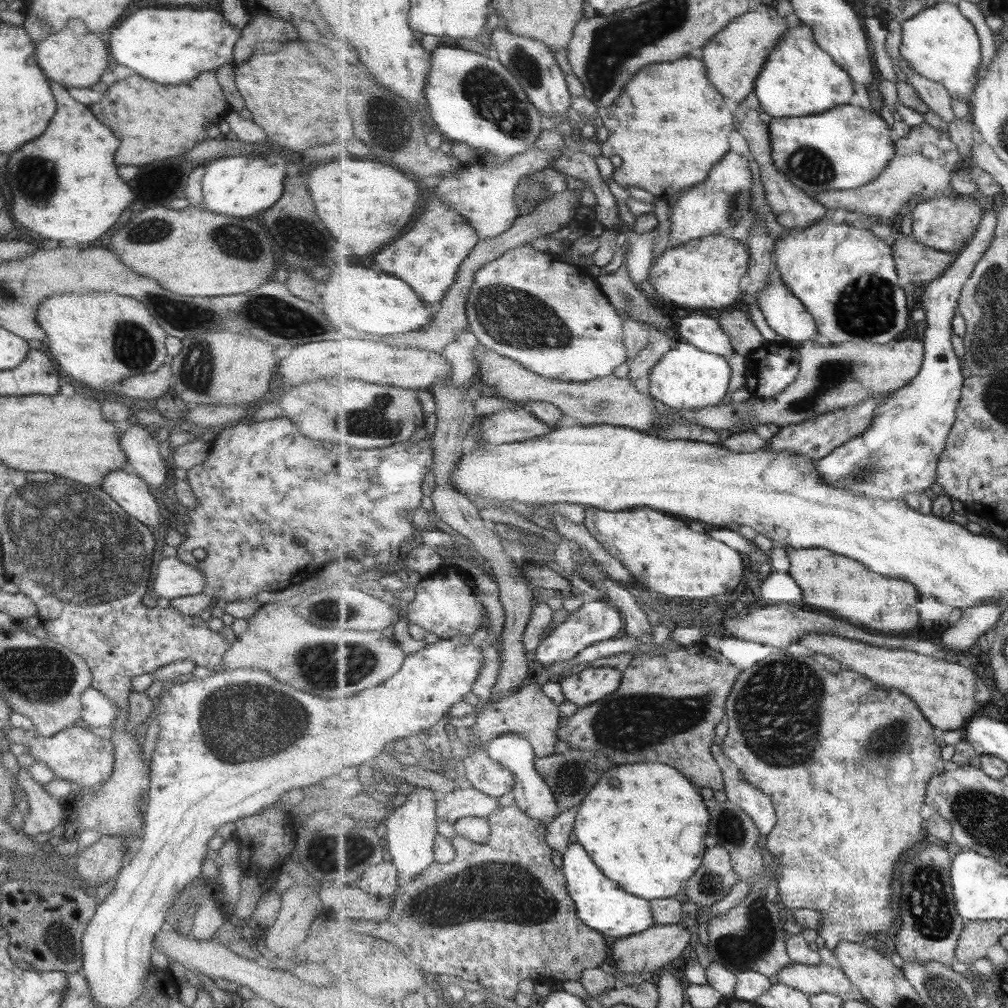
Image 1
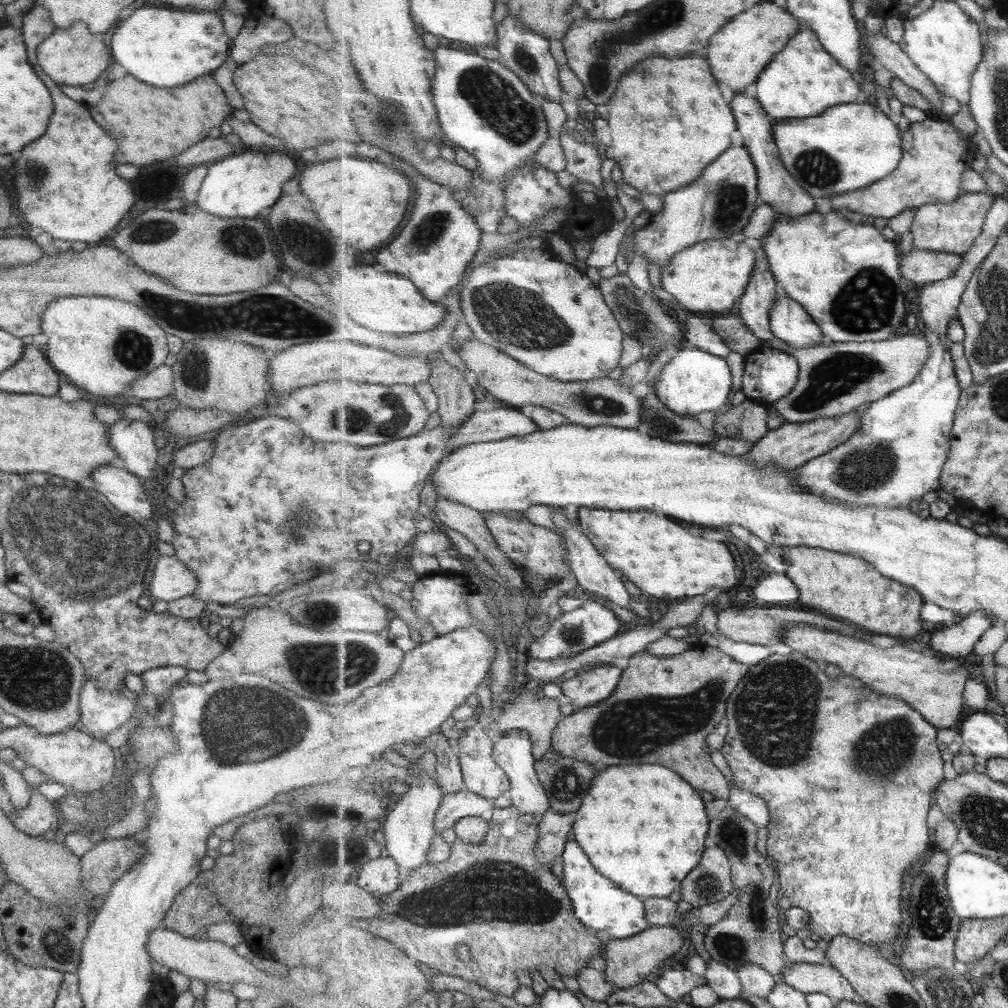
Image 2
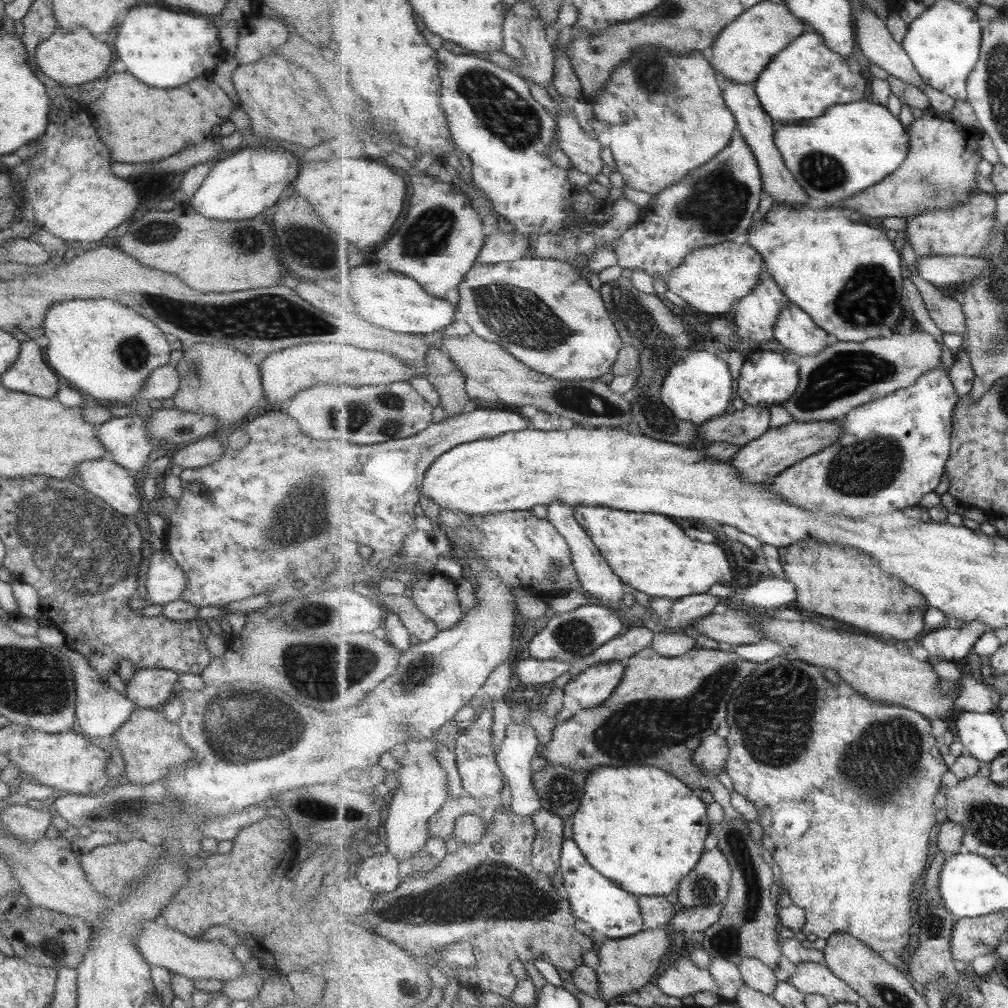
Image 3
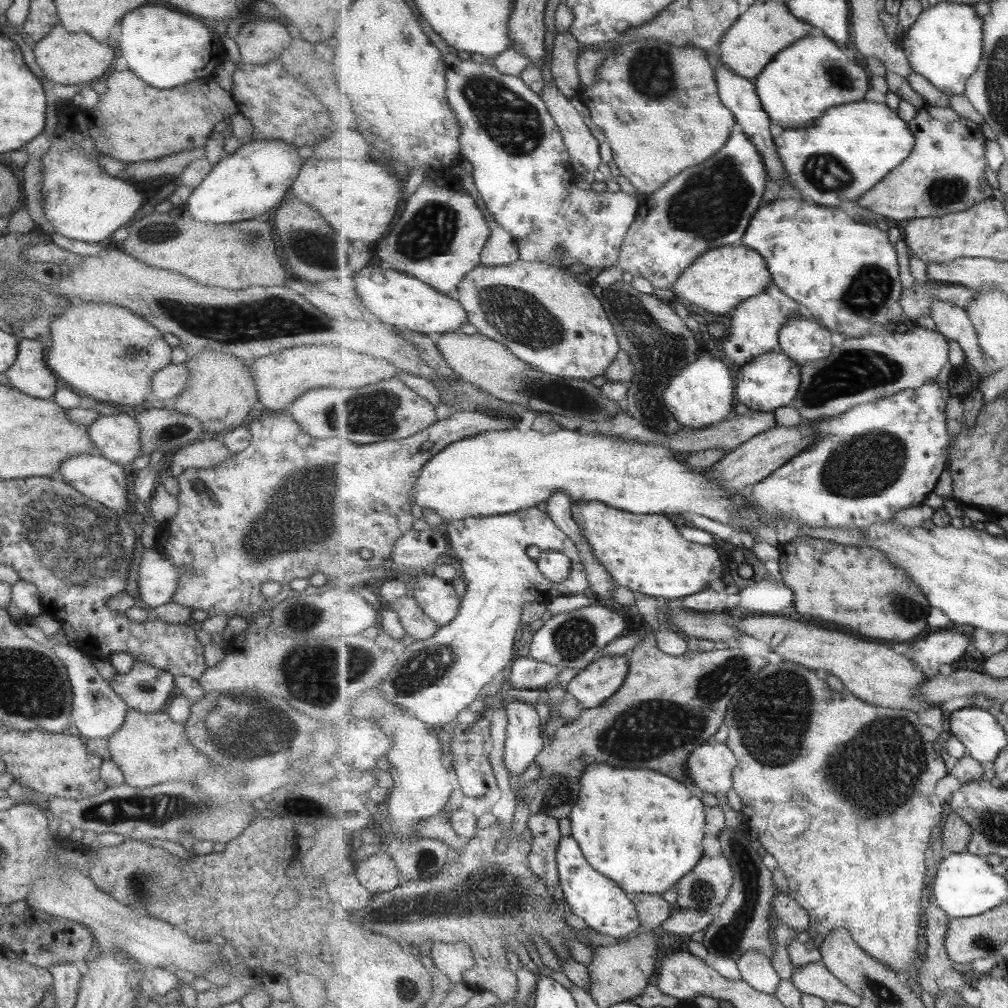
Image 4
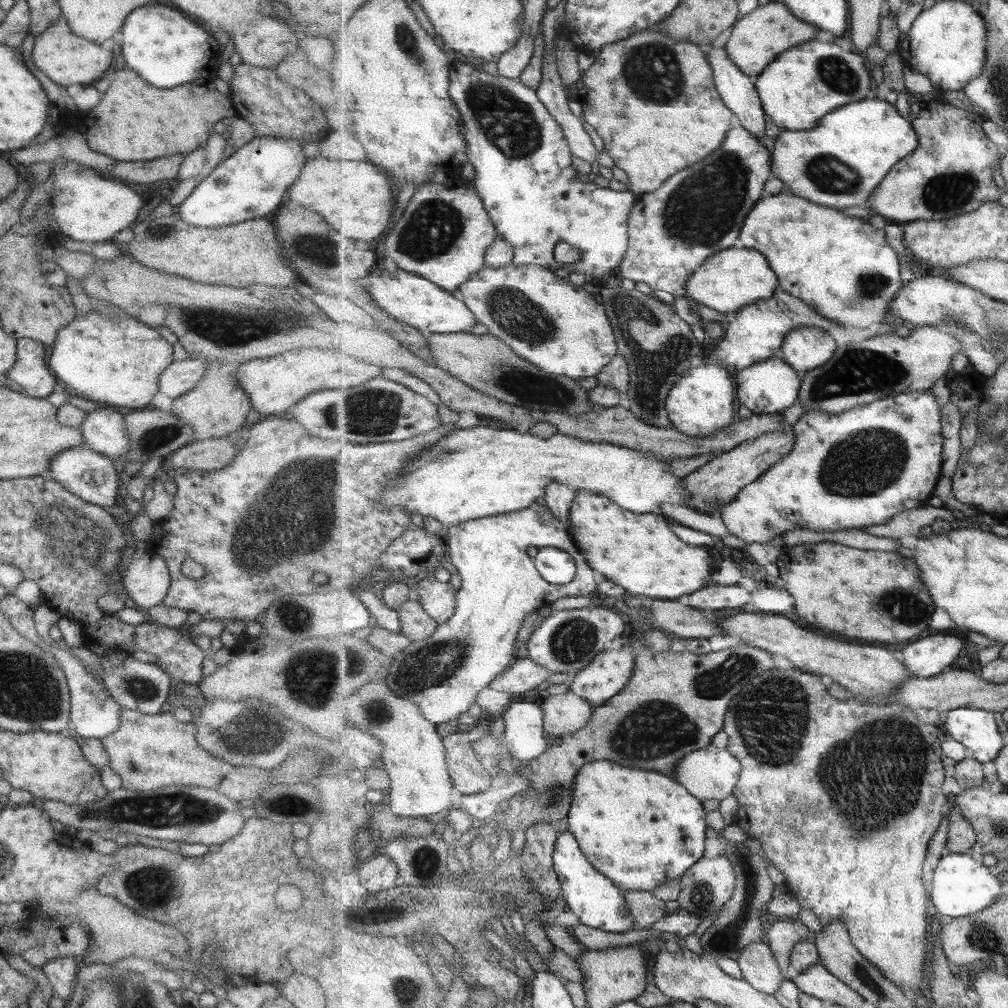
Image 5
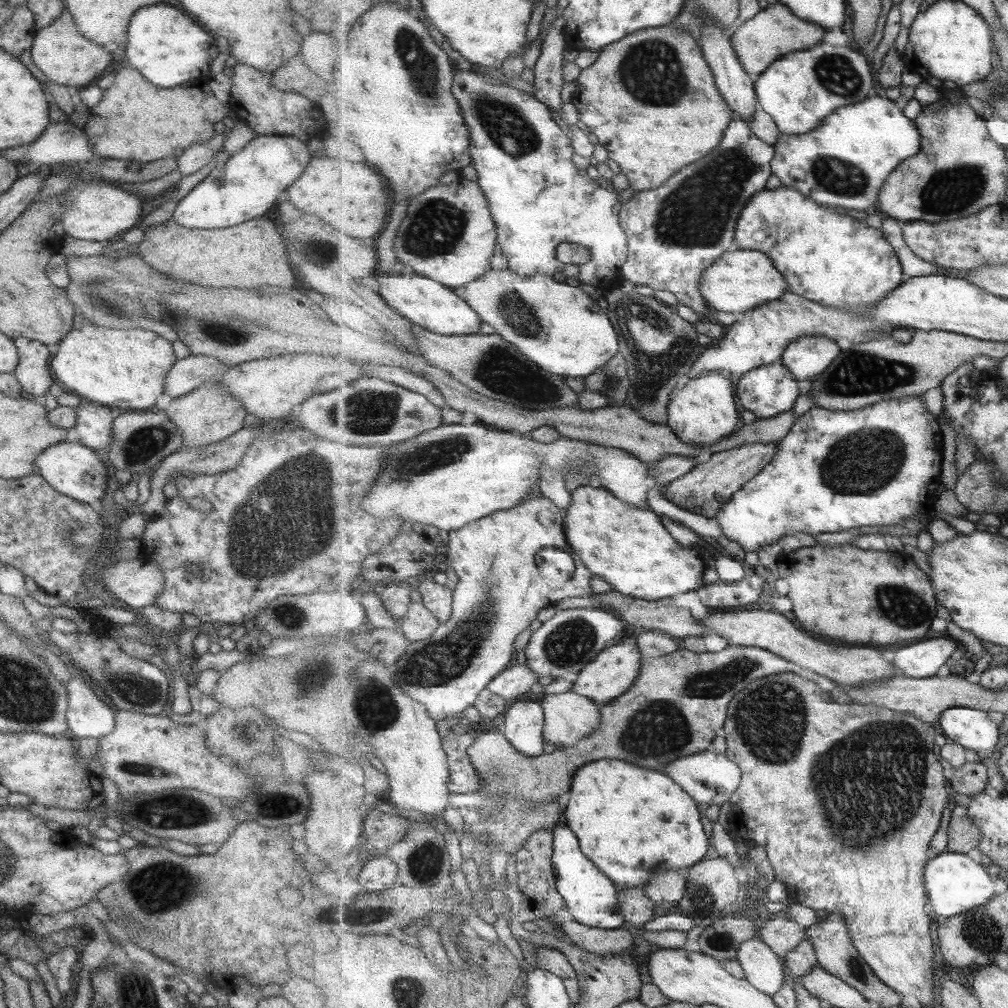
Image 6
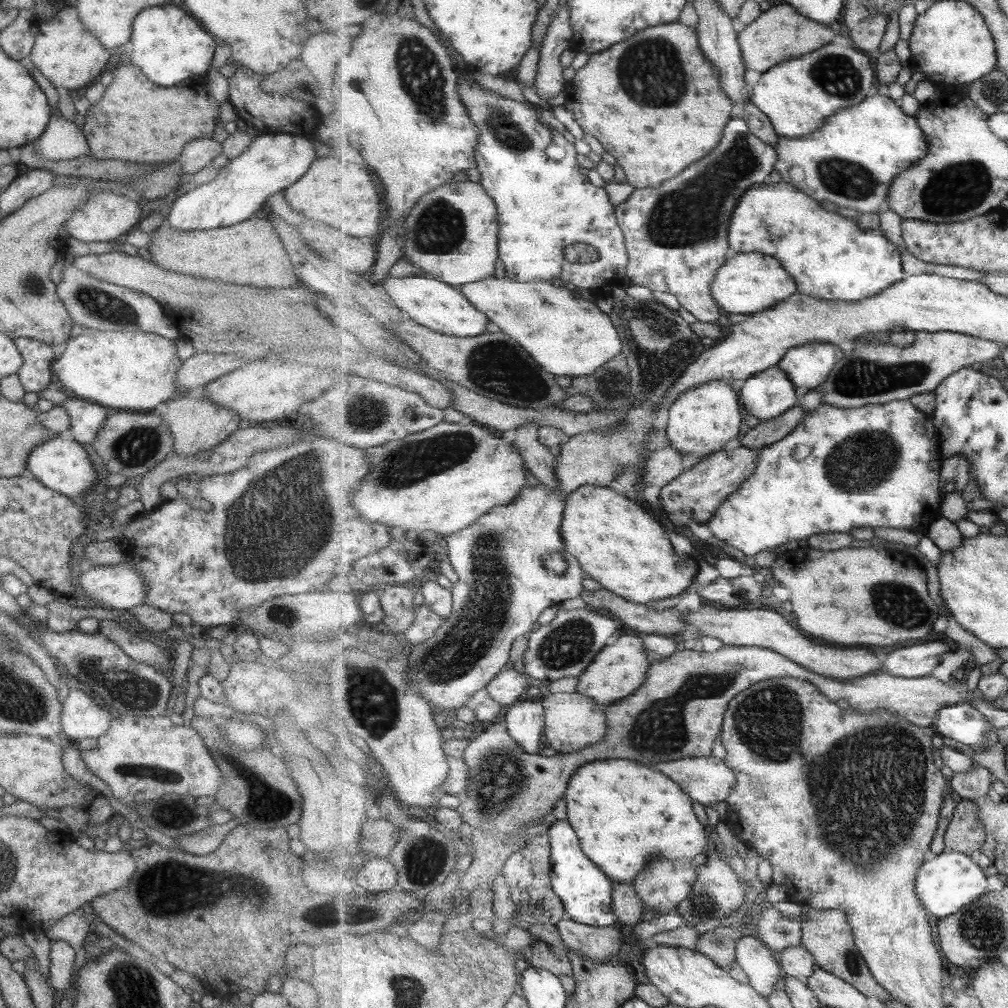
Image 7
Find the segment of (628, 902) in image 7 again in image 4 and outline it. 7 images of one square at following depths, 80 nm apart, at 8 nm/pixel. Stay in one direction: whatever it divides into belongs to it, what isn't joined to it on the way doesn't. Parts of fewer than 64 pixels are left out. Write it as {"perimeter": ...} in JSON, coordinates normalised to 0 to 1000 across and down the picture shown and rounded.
{"perimeter":[[[631,886],[625,888],[636,914],[636,924],[646,925],[648,921],[656,919],[666,907],[666,896],[657,887]]]}

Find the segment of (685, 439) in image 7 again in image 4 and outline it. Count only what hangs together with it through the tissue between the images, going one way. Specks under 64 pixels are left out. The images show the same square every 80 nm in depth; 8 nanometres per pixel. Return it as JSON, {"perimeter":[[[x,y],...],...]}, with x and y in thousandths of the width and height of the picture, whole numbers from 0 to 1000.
{"perimeter":[[[697,351],[675,367],[661,387],[660,397],[670,417],[688,427],[695,426],[725,416],[730,401],[730,380],[727,366],[705,351]]]}

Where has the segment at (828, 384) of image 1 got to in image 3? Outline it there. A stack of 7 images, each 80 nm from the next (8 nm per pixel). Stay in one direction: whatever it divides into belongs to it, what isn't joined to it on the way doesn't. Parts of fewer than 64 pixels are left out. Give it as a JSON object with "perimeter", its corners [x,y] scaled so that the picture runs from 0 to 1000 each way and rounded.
{"perimeter":[[[908,325],[902,332],[893,330],[861,335],[856,339],[830,338],[822,342],[817,349],[809,353],[795,353],[792,357],[794,363],[795,379],[792,389],[782,397],[777,404],[787,413],[788,417],[795,419],[822,418],[838,415],[841,409],[851,403],[878,395],[890,387],[902,385],[914,374],[928,367],[934,361],[936,345],[930,339],[928,333],[921,331],[914,326]]]}

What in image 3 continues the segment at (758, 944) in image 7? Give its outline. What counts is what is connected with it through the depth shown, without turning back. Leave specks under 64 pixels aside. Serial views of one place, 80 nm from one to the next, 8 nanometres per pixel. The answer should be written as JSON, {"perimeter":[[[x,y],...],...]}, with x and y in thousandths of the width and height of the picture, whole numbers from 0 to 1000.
{"perimeter":[[[739,950],[733,957],[739,977],[755,984],[766,987],[769,985],[773,972],[761,955],[753,950]]]}

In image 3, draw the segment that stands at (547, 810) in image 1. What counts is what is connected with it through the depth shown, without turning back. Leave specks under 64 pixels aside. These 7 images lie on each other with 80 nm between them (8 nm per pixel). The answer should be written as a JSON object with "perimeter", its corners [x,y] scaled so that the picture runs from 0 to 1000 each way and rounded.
{"perimeter":[[[519,694],[505,696],[505,699],[508,702],[509,716],[503,721],[503,732],[496,740],[496,744],[492,748],[492,754],[507,782],[508,805],[517,812],[523,812],[539,803],[532,782],[529,780],[530,767],[527,764],[527,756],[529,756],[529,752],[533,751],[533,744],[535,744],[535,732],[533,732],[531,722],[523,717],[523,710],[525,710],[523,704],[525,702],[521,700],[521,696]]]}

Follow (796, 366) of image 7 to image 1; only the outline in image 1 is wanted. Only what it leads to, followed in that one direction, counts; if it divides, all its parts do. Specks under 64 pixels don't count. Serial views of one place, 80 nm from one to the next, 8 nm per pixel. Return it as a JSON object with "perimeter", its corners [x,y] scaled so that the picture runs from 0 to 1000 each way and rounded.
{"perimeter":[[[771,270],[766,272],[766,279],[754,290],[750,299],[767,327],[779,335],[782,342],[785,339],[793,339],[795,342],[801,338],[814,336],[810,315]]]}

